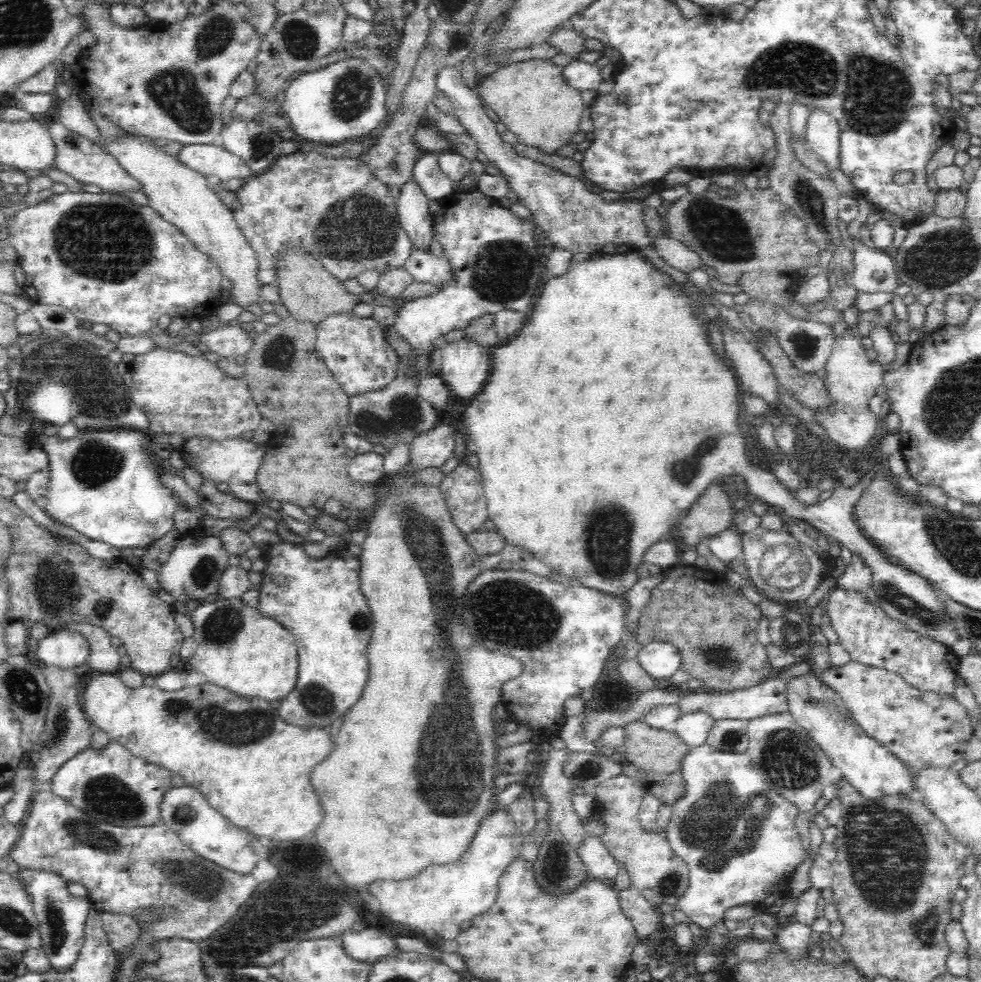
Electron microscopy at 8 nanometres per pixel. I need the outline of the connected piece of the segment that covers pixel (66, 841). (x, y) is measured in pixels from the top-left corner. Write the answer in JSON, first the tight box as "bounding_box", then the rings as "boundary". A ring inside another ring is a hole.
{"bounding_box":[9,785,258,944],"boundary":[[[49,785],[40,786],[38,790],[34,793],[34,798],[32,798],[32,804],[30,804],[29,815],[22,823],[20,827],[20,840],[17,842],[15,847],[11,850],[9,856],[20,868],[28,868],[29,870],[47,870],[47,872],[58,872],[66,881],[79,882],[84,885],[87,890],[88,902],[90,902],[91,907],[96,907],[96,909],[102,912],[109,912],[112,914],[119,915],[130,915],[137,920],[139,914],[148,908],[155,908],[156,915],[158,915],[158,920],[148,924],[148,931],[144,933],[144,944],[150,944],[151,940],[172,939],[178,938],[183,940],[190,940],[196,944],[200,943],[202,940],[209,938],[214,932],[217,932],[219,928],[222,928],[230,919],[238,912],[238,908],[250,898],[251,894],[255,891],[258,882],[254,879],[251,873],[242,875],[236,872],[231,872],[226,870],[226,868],[218,867],[214,863],[198,856],[191,851],[189,846],[184,845],[180,838],[176,835],[176,832],[172,831],[168,826],[165,826],[161,822],[153,826],[140,826],[133,828],[125,828],[113,826],[104,822],[100,822],[97,819],[88,817],[82,810],[76,809],[68,801],[64,801],[64,798],[60,796],[55,796],[52,791],[50,791]]]}

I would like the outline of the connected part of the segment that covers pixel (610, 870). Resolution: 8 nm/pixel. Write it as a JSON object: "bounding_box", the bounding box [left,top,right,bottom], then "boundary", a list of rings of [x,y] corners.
{"bounding_box":[577,836,619,883],"boundary":[[[587,836],[577,854],[586,867],[587,879],[613,883],[619,873],[618,864],[602,843],[601,838]]]}

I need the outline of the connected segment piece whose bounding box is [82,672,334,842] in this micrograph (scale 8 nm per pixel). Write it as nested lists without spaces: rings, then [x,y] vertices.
[[[118,672],[94,673],[89,676],[82,698],[84,716],[93,729],[106,732],[110,740],[120,743],[135,757],[170,769],[172,776],[182,776],[185,784],[198,789],[212,808],[230,820],[230,824],[238,824],[254,836],[268,834],[280,842],[304,838],[318,828],[322,806],[312,790],[310,774],[334,748],[328,726],[288,724],[268,701],[236,696],[206,682],[197,687],[185,686],[182,690],[166,692],[155,684],[130,688],[118,678]]]

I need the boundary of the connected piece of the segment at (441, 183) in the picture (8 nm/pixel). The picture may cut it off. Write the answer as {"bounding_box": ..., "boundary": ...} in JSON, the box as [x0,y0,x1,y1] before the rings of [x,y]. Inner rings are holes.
{"bounding_box":[412,152,456,199],"boundary":[[[421,152],[414,165],[412,178],[422,189],[422,193],[429,199],[446,198],[456,189],[452,186],[452,179],[439,169],[439,155],[432,152]]]}

